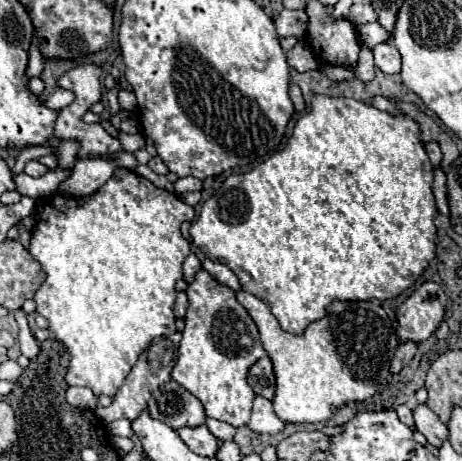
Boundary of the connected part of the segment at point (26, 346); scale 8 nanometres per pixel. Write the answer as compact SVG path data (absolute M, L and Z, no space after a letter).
M22 308L16 310L16 320L18 320L18 326L20 326L20 336L18 336L20 352L26 358L36 358L38 352L40 352L40 344L36 342L36 338L32 336L32 332L28 328L28 320L26 320L26 314L22 312Z

